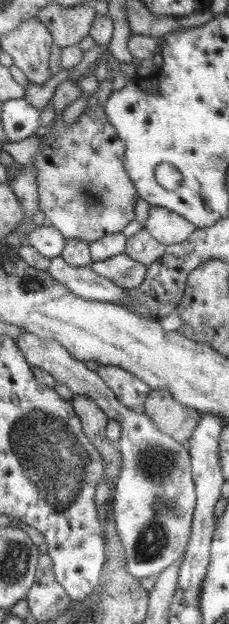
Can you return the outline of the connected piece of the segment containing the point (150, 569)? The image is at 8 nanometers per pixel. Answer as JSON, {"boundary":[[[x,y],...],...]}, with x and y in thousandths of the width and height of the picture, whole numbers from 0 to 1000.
{"boundary":[[[114,532],[79,537],[70,545],[144,593],[170,588],[205,595],[314,630],[397,639],[480,673],[537,684],[524,704],[502,710],[533,729],[533,744],[502,771],[489,832],[546,875],[550,912],[607,928],[681,926],[799,893],[834,857],[860,792],[821,715],[707,694],[664,668],[616,655],[533,649],[493,623],[415,595],[314,572],[249,546],[192,546]]]}

